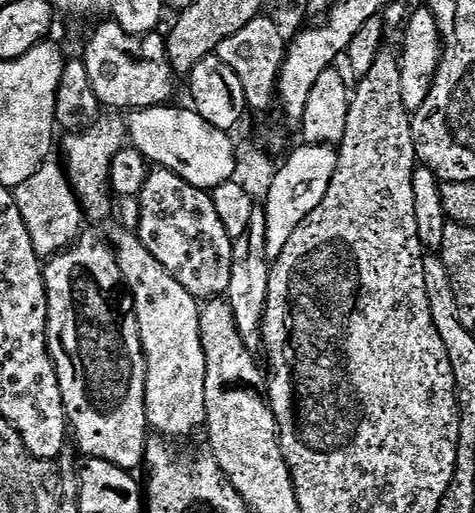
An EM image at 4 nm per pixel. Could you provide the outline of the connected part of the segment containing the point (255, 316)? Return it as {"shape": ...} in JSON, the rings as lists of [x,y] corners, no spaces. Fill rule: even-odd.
{"shape":[[[257,205],[250,215],[249,226],[233,240],[232,273],[225,298],[234,311],[235,326],[244,345],[253,353],[263,348],[263,321],[268,306],[271,262],[266,255],[266,215],[263,206]]]}

